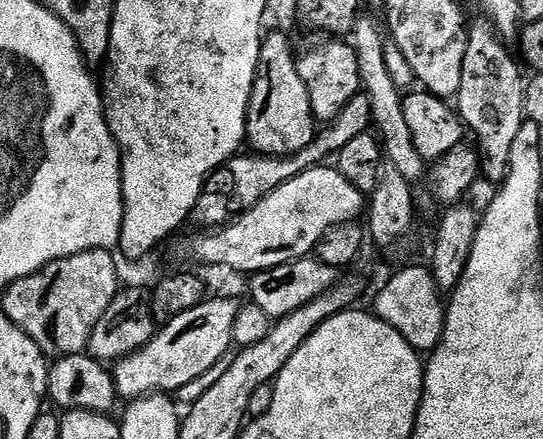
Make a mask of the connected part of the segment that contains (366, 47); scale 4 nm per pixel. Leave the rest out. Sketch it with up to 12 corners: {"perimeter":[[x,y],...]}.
{"perimeter":[[361,17],[349,42],[386,162],[411,184],[425,175],[403,95],[385,65],[380,20]]}

